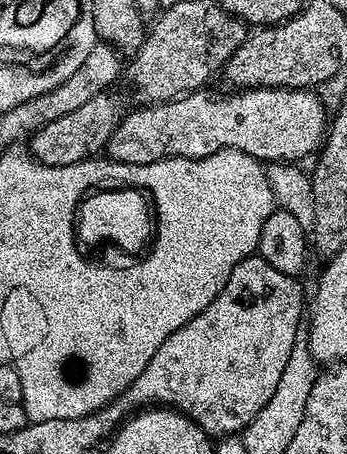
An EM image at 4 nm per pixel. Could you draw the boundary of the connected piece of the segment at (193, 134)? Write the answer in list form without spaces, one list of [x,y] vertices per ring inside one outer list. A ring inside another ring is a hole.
[[[245,89],[242,91],[231,91],[228,97],[210,97],[207,91],[196,91],[188,93],[186,97],[178,97],[175,101],[161,101],[148,104],[147,109],[139,109],[136,113],[127,116],[122,120],[119,128],[109,139],[105,150],[106,156],[117,163],[126,165],[148,165],[165,160],[166,157],[208,157],[222,149],[240,149],[242,153],[248,153],[250,157],[256,157],[261,163],[303,163],[310,153],[313,155],[320,152],[325,141],[325,134],[329,129],[329,113],[323,110],[323,105],[319,102],[318,92],[311,89]]]

